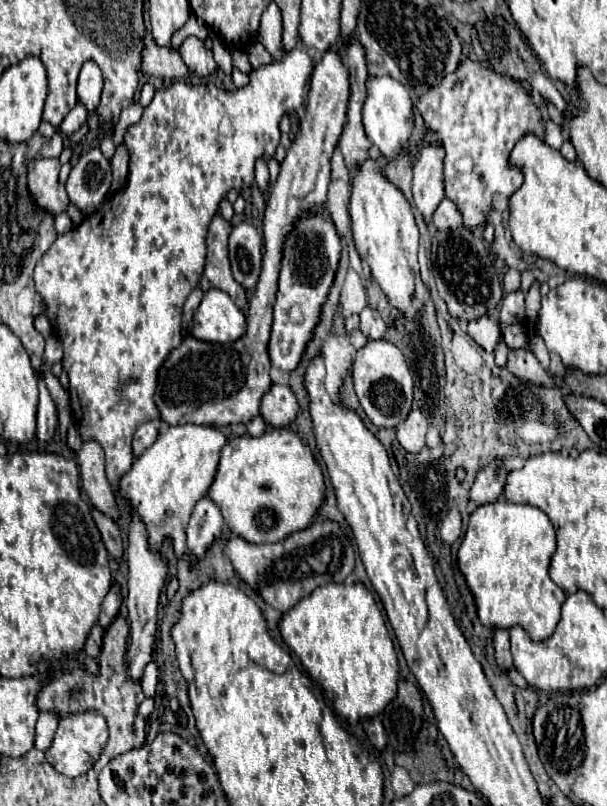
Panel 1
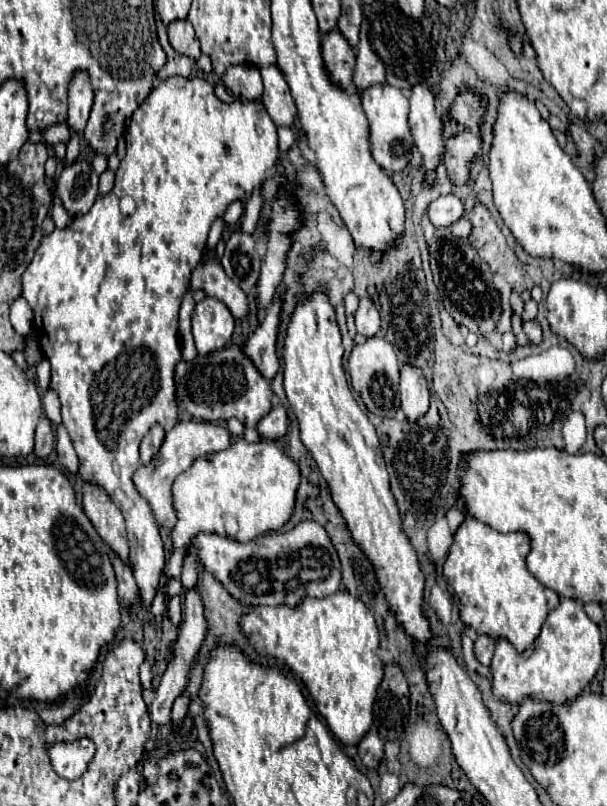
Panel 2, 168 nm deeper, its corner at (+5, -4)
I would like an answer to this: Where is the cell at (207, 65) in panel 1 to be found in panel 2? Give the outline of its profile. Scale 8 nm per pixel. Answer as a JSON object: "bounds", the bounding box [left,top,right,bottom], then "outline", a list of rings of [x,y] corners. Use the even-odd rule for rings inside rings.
{"bounds":[168,20,200,60],"outline":[[[188,20],[172,22],[168,26],[168,40],[178,54],[184,54],[192,60],[200,58],[200,42],[196,38],[196,32],[194,32],[192,24],[188,24]]]}

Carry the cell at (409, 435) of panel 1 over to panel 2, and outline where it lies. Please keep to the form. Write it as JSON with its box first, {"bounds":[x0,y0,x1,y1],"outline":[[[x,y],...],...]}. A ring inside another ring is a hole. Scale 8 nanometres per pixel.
{"bounds":[400,366,430,422],"outline":[[[412,366],[402,368],[400,394],[402,394],[402,410],[406,420],[418,422],[430,408],[430,392],[424,376],[420,376],[416,368]]]}

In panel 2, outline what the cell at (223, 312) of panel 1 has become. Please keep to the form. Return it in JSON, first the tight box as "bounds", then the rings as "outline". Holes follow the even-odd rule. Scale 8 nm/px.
{"bounds":[192,296,234,354],"outline":[[[206,296],[192,312],[192,334],[198,354],[220,350],[232,340],[234,316],[222,300]]]}

